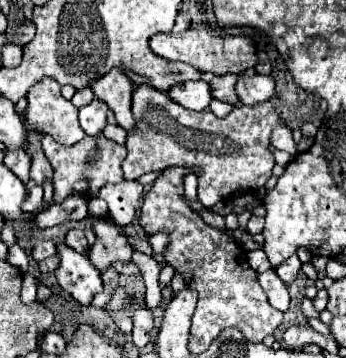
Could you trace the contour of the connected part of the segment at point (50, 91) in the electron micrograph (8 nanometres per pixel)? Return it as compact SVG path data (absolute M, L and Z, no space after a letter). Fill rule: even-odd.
M43 78L27 94L27 120L41 134L51 134L61 144L75 144L85 134L79 126L79 110L61 96L61 86L53 78Z

